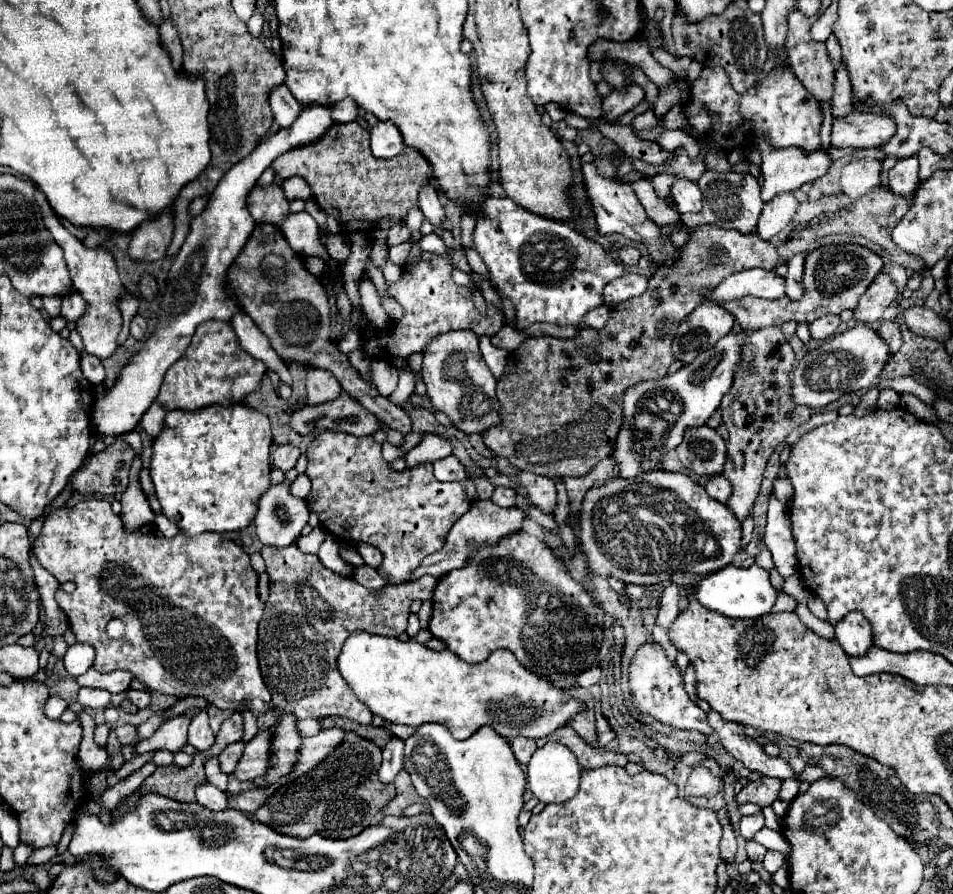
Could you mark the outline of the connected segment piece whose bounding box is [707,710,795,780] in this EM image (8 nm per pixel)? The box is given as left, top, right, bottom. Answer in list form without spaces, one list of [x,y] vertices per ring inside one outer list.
[[[715,710],[707,712],[707,720],[715,732],[715,736],[719,738],[719,744],[731,752],[745,768],[755,770],[763,776],[773,776],[779,780],[785,778],[795,778],[795,772],[791,772],[789,764],[781,758],[771,758],[763,752],[763,748],[745,734],[741,724],[735,722],[725,722]]]

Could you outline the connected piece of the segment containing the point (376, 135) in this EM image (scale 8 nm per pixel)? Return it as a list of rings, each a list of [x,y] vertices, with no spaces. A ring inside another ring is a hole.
[[[379,122],[371,128],[371,150],[377,158],[395,158],[403,148],[403,136],[395,124]]]

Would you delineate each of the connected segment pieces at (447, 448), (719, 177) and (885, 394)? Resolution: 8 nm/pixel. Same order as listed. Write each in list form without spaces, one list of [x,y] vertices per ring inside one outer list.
[[[429,432],[429,434],[423,434],[423,440],[405,454],[405,462],[407,462],[407,468],[415,468],[423,462],[441,460],[441,458],[449,456],[451,450],[453,448],[447,440],[443,440],[441,436]]]
[[[707,170],[699,178],[699,188],[703,192],[703,208],[699,212],[681,214],[681,220],[687,228],[695,228],[699,224],[715,224],[719,228],[735,228],[739,232],[753,232],[763,210],[759,182],[753,174],[741,172],[713,172]]]
[[[883,388],[877,400],[877,406],[891,410],[891,408],[897,408],[897,404],[899,404],[899,394],[893,388]]]

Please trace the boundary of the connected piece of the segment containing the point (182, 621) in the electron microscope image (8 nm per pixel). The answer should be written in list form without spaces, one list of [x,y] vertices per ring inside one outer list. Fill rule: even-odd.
[[[87,498],[47,514],[43,530],[35,540],[35,554],[59,584],[75,584],[71,594],[59,588],[55,600],[65,612],[77,642],[95,648],[93,668],[97,672],[127,670],[149,690],[177,698],[203,696],[217,708],[225,708],[225,702],[235,702],[251,708],[255,716],[269,708],[271,696],[257,664],[257,626],[263,618],[265,602],[257,592],[259,574],[253,570],[249,554],[235,542],[215,532],[197,538],[179,532],[173,538],[165,538],[157,532],[155,524],[129,532],[121,516],[111,510],[109,500]],[[113,618],[125,622],[125,636],[121,640],[111,640],[105,632],[105,624]]]

